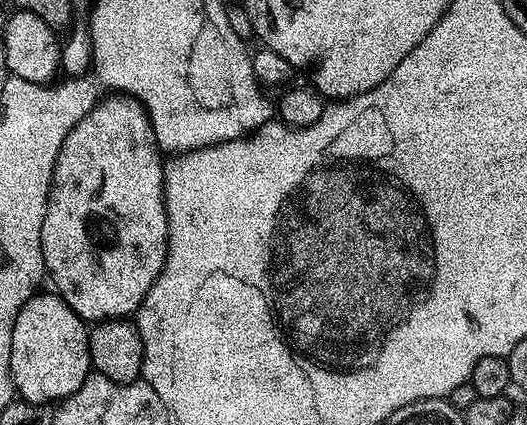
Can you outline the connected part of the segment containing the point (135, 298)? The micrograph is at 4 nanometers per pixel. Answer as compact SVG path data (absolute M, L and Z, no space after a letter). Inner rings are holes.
M114 92L106 97L110 98L104 99L103 102L95 101L87 114L78 121L76 128L72 128L72 132L68 132L68 136L56 156L50 195L44 216L44 228L42 229L42 251L46 261L46 273L49 281L54 281L53 289L83 320L90 324L104 322L107 318L129 319L137 311L144 296L152 288L152 284L158 279L164 268L166 241L168 240L166 197L162 191L164 158L158 148L158 141L150 123L150 115L146 113L145 106L137 98L131 98L129 94Z

